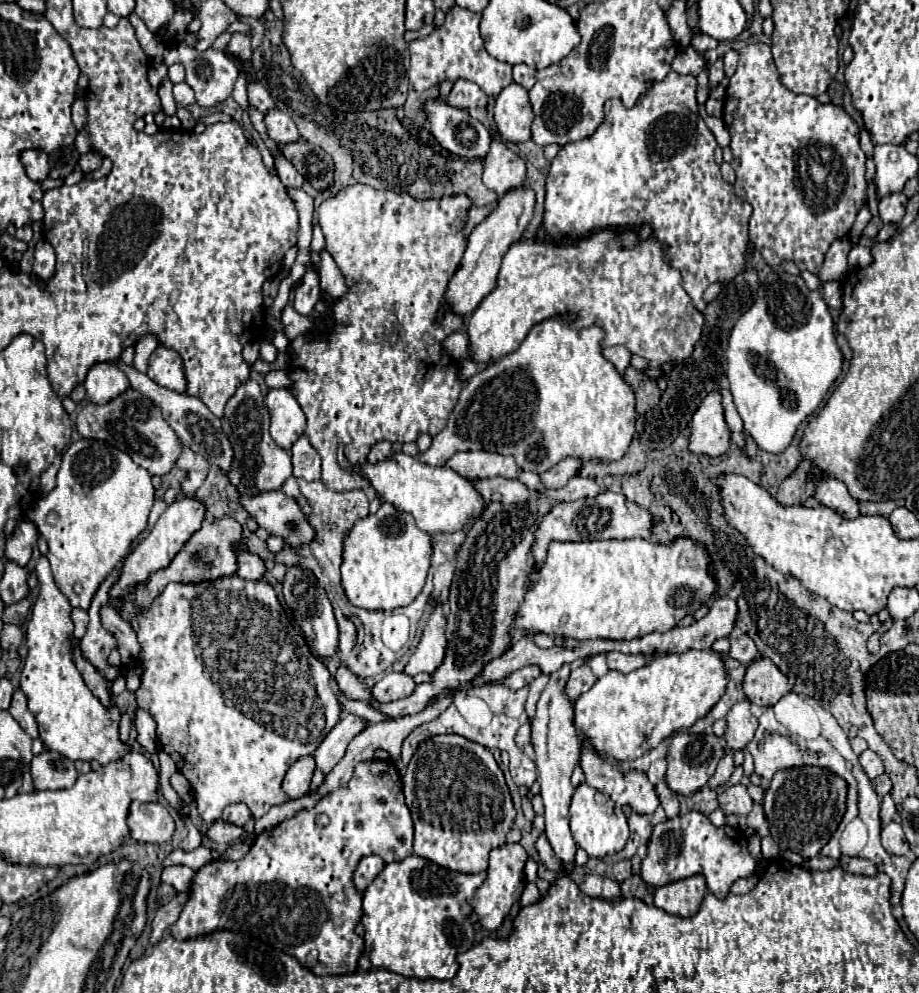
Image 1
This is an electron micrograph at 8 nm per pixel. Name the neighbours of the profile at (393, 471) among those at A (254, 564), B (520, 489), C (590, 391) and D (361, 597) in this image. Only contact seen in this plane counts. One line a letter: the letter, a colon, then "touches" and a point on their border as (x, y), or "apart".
A: apart
B: touches (476, 491)
C: touches (430, 465)
D: touches (410, 515)

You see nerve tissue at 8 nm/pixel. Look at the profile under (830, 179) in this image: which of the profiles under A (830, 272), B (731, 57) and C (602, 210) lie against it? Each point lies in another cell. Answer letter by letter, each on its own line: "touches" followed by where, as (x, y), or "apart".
A: touches (828, 250)
B: touches (736, 66)
C: touches (751, 212)

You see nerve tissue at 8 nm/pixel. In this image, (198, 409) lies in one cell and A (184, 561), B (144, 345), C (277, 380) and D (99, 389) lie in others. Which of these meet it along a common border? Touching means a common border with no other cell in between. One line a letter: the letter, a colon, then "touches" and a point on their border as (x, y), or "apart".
A: apart
B: touches (137, 369)
C: apart
D: touches (124, 372)

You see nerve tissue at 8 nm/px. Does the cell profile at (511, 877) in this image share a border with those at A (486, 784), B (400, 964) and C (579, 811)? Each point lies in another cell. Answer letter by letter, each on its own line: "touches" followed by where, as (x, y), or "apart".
A: touches (490, 852)
B: touches (474, 892)
C: apart

